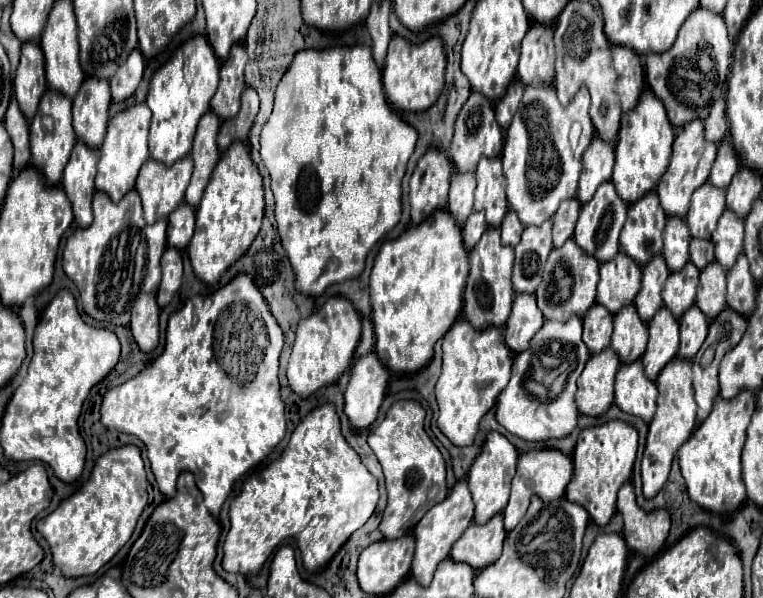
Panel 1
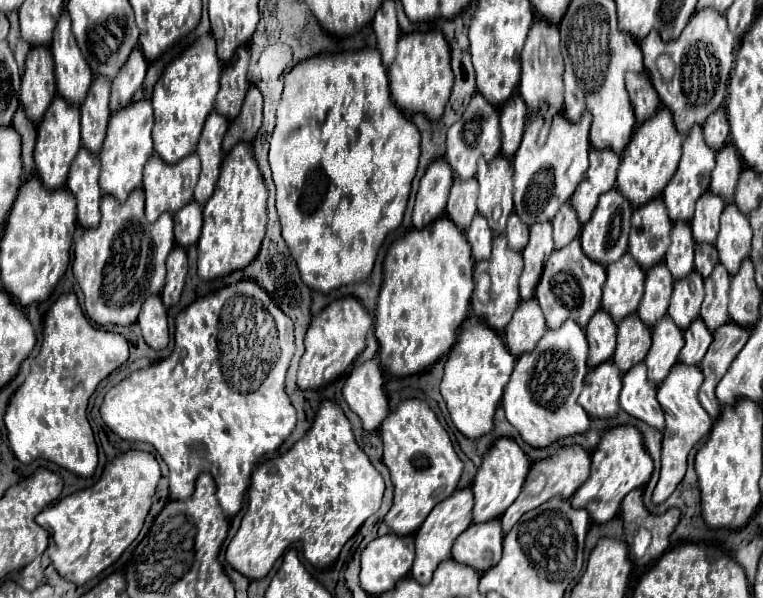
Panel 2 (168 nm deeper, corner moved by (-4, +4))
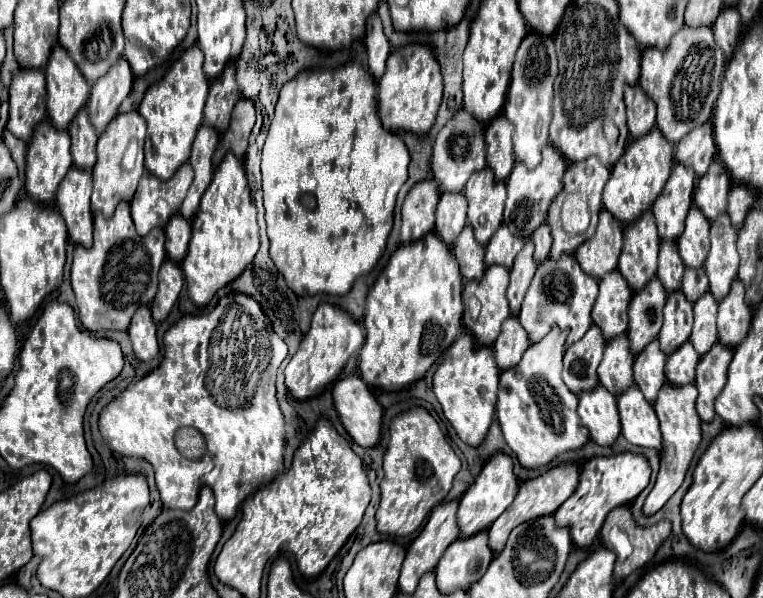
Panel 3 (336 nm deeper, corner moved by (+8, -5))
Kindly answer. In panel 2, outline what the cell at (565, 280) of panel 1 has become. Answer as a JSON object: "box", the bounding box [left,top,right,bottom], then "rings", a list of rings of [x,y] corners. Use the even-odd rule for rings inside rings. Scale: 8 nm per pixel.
{"box":[536,237,606,329],"rings":[[[578,237],[570,241],[564,249],[554,251],[552,257],[546,261],[544,273],[536,289],[538,303],[546,317],[546,325],[550,329],[558,329],[568,317],[572,317],[580,327],[586,327],[590,317],[600,309],[604,281],[606,281],[606,269],[584,255]]]}

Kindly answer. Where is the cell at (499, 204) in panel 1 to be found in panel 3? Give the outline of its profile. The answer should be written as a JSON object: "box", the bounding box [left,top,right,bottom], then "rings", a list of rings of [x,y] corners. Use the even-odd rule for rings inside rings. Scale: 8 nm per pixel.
{"box":[464,168,506,246],"rings":[[[484,168],[470,176],[464,196],[468,200],[468,224],[474,228],[476,240],[486,246],[502,224],[506,184],[496,182],[492,170]]]}

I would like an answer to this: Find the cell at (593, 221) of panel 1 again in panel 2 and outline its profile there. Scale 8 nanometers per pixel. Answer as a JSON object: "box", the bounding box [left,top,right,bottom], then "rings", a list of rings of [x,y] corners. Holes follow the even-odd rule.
{"box":[580,189,632,267],"rings":[[[610,189],[608,193],[600,195],[598,205],[596,205],[596,209],[592,213],[592,219],[588,223],[584,223],[582,231],[580,231],[580,241],[582,241],[584,253],[592,261],[596,261],[596,263],[600,263],[604,267],[618,261],[628,251],[630,215],[632,215],[632,205],[628,203],[626,197],[622,197],[622,193],[618,189]]]}

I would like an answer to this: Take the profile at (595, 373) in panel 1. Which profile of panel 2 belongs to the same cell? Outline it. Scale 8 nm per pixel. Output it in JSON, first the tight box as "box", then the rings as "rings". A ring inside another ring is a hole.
{"box":[580,359,622,417],"rings":[[[612,359],[604,361],[600,367],[592,367],[584,377],[584,391],[580,395],[580,405],[590,417],[614,417],[620,411],[618,393],[620,393],[622,373]]]}

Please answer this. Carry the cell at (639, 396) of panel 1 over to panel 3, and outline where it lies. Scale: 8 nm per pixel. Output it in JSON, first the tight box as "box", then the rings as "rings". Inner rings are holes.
{"box":[618,386,662,450],"rings":[[[632,386],[618,396],[618,412],[622,420],[622,436],[636,446],[662,450],[662,434],[656,410],[640,394],[638,386]]]}

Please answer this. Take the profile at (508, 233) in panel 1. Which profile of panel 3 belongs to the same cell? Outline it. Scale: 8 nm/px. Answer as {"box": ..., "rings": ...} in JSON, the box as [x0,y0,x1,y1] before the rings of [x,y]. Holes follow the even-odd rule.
{"box":[484,224,524,268],"rings":[[[502,224],[496,230],[496,234],[492,236],[492,240],[486,244],[486,260],[484,262],[486,262],[486,266],[500,264],[500,266],[512,268],[514,258],[518,256],[522,246],[524,246],[524,238],[512,236],[508,232],[508,228]]]}

